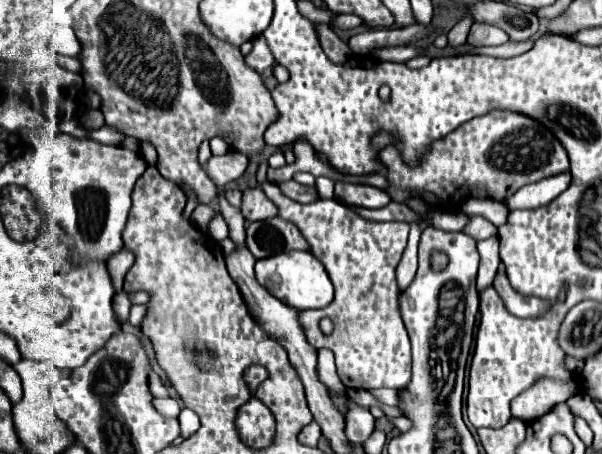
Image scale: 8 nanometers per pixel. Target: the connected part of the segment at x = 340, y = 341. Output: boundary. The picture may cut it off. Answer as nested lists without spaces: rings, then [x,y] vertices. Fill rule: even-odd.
[[[265,182],[263,186],[266,196],[278,207],[278,216],[283,220],[293,222],[297,228],[301,228],[303,236],[309,238],[309,250],[311,254],[321,260],[325,266],[329,278],[333,280],[335,286],[335,300],[321,308],[321,310],[303,310],[299,320],[301,326],[305,328],[305,338],[313,348],[329,348],[337,360],[337,374],[345,388],[405,388],[411,380],[411,344],[407,330],[403,326],[401,314],[399,314],[399,286],[395,280],[395,268],[401,260],[401,254],[407,246],[407,234],[409,234],[409,224],[406,222],[369,222],[361,216],[357,216],[353,210],[345,208],[337,200],[317,200],[309,204],[299,204],[283,192],[275,184]],[[321,318],[331,318],[333,320],[333,334],[323,336],[319,330]]]

